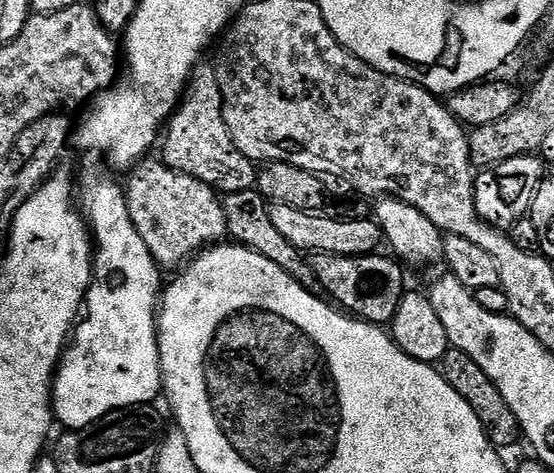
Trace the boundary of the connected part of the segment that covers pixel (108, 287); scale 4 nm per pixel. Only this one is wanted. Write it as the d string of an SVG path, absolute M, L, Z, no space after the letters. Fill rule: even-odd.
M97 162L87 163L81 170L81 182L79 178L79 206L88 221L95 253L93 283L89 285L87 309L76 323L53 379L53 412L56 421L60 425L62 422L66 431L82 430L113 410L156 403L157 394L159 398L163 390L157 343L157 315L159 299L163 293L163 271L151 256L143 236L139 236L135 224L131 222L131 212L127 212L122 183L117 183L112 178L114 175L102 166Z

